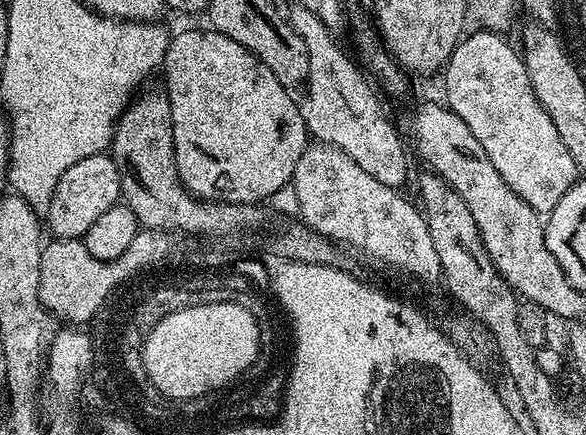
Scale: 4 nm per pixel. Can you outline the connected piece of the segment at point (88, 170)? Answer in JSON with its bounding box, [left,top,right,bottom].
[44,153,122,239]

